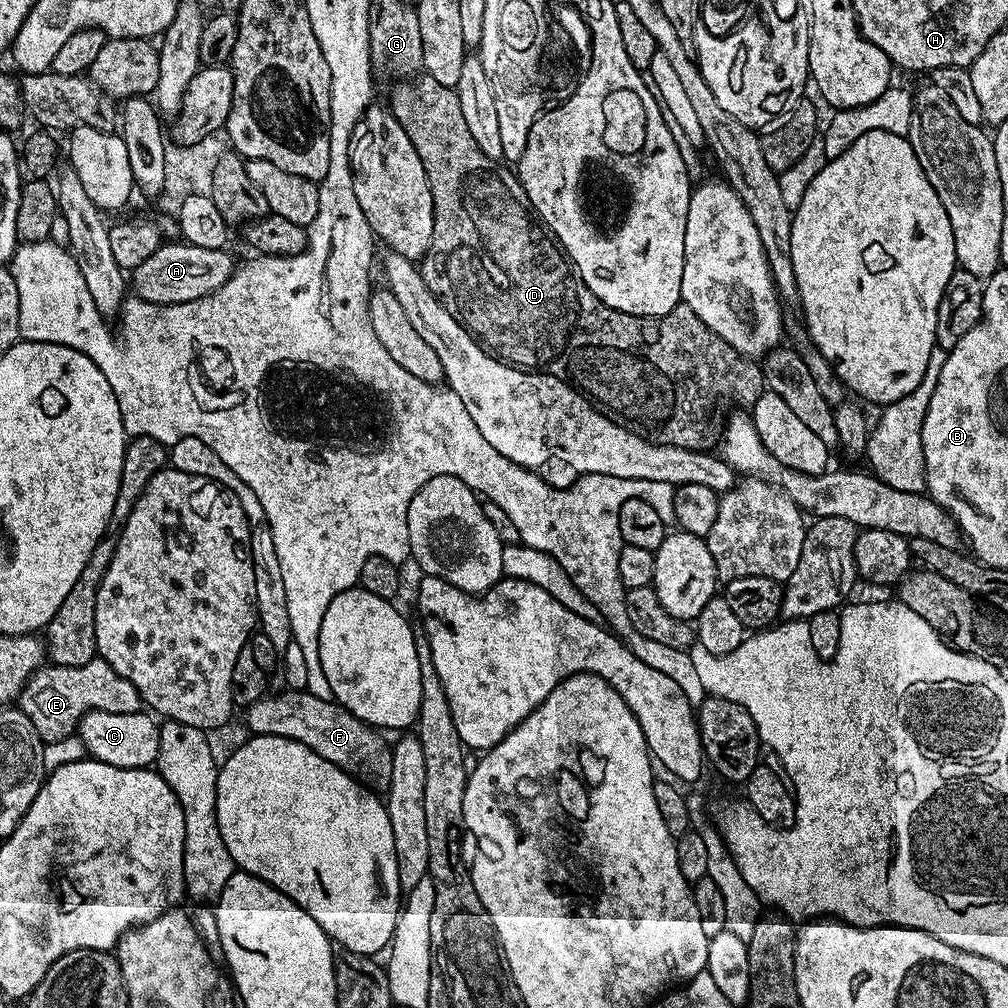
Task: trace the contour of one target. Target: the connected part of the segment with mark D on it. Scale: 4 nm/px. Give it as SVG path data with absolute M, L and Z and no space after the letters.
M427 74L417 75L411 82L393 83L392 86L390 111L406 130L410 142L414 142L414 150L418 150L418 158L422 158L422 166L428 170L428 185L434 202L434 238L430 242L430 250L423 260L419 261L420 273L428 289L440 298L441 302L451 310L452 315L468 329L468 333L480 341L497 360L525 370L548 373L554 378L560 379L587 397L613 422L621 424L642 439L649 440L650 443L703 449L705 447L704 439L708 436L708 427L712 424L712 411L715 410L719 400L733 400L736 406L755 404L756 399L766 388L763 367L755 359L738 354L738 350L734 350L734 346L730 346L730 342L718 338L718 334L714 334L714 330L710 330L704 325L702 318L698 318L698 314L694 314L694 310L679 303L674 306L674 310L661 316L635 316L606 306L592 294L572 261L568 259L560 241L548 228L545 220L536 213L536 209L532 207L528 195L524 192L523 184L515 175L503 176L496 169L499 168L497 161L482 154L482 150L476 145L474 138L470 138L470 126L466 126L466 117L462 115L462 104L457 101L458 94L455 88L442 86L442 82L434 82L434 78Z

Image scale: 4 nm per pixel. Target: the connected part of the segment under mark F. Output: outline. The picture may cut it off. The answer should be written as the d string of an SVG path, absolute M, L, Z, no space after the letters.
M284 690L281 696L272 695L265 695L263 700L247 705L249 733L303 742L314 750L314 754L326 758L326 762L334 762L334 766L349 772L364 787L387 789L392 773L392 749L377 729L332 700L323 700L307 690Z

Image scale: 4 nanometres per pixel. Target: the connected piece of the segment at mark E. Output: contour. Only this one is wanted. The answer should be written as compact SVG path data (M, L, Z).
M97 658L86 662L81 668L78 666L58 666L57 664L37 668L35 674L26 682L24 689L20 691L18 708L22 714L26 714L30 718L34 730L40 735L44 744L53 744L73 735L77 731L80 719L88 712L134 714L141 711L142 701L138 690L134 690L134 686L130 686L130 682L126 682L126 678L122 678L105 660Z

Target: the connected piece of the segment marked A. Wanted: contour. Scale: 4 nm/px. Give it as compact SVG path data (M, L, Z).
M187 242L179 243L180 244L161 243L160 248L154 250L154 254L150 254L150 258L146 258L146 262L142 262L142 266L131 269L130 288L140 299L150 302L151 304L194 302L198 298L209 296L211 292L216 292L232 277L234 263L232 264L231 251L222 248L218 250L206 250L202 246L194 246Z

